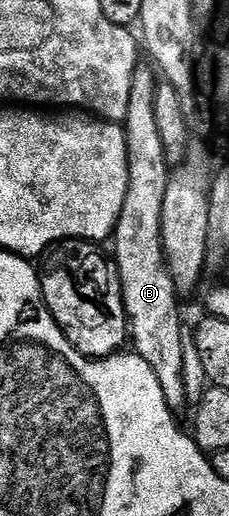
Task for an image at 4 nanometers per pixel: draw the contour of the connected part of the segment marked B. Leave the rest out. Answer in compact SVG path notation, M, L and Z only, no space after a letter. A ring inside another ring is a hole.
M139 66L134 71L134 85L124 121L128 146L128 194L124 198L124 210L120 210L118 227L114 229L112 237L113 259L116 261L118 280L122 284L122 301L126 307L128 336L133 351L144 358L144 362L152 366L156 378L160 378L160 390L164 390L170 411L181 414L188 406L184 343L181 341L184 319L178 313L180 294L174 289L172 274L166 268L166 254L162 249L164 194L168 190L172 166L166 160L160 126L156 122L159 81L154 80L155 73L151 72L146 66Z

